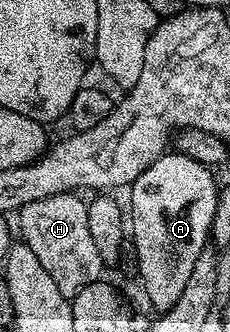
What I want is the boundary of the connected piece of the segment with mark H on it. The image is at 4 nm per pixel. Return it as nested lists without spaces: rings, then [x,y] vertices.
[[[67,192],[65,194],[54,194],[52,197],[46,197],[44,200],[36,200],[31,202],[31,204],[28,204],[26,206],[22,206],[21,209],[18,211],[16,218],[18,218],[18,226],[16,222],[16,228],[18,231],[18,228],[20,230],[20,234],[22,236],[21,241],[23,242],[23,245],[26,245],[28,248],[32,249],[32,252],[36,255],[36,260],[40,262],[41,265],[43,265],[44,270],[48,272],[48,276],[52,277],[52,280],[56,283],[56,288],[59,289],[60,294],[68,299],[73,299],[76,295],[79,294],[80,290],[84,287],[86,287],[88,284],[97,281],[101,277],[101,270],[104,270],[103,262],[98,254],[98,251],[95,247],[95,243],[92,239],[92,235],[88,229],[88,207],[87,203],[84,200],[80,200],[81,198],[79,195],[76,195],[72,192]]]

